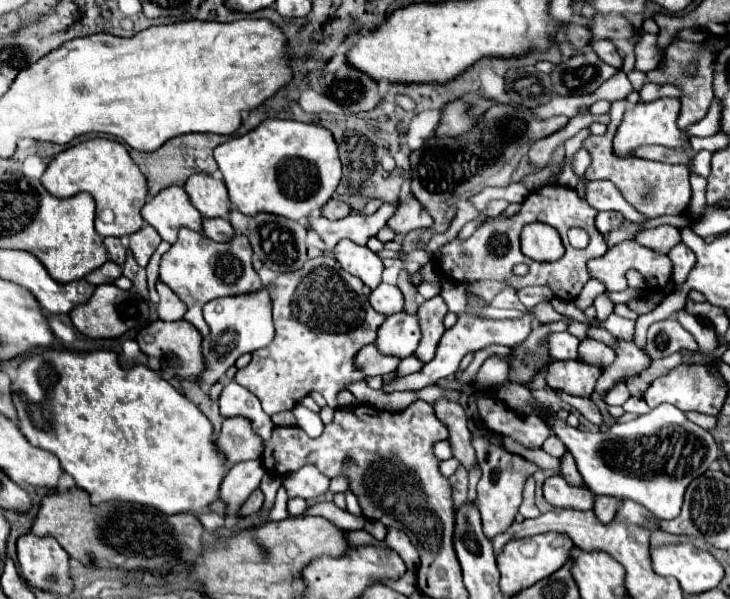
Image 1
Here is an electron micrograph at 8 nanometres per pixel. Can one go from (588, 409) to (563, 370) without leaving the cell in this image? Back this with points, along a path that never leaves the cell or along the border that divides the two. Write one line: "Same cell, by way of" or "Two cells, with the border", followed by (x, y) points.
Two cells, with the border (555, 390), (563, 391), (563, 393), (568, 393), (574, 396), (581, 396), (582, 398), (590, 397)

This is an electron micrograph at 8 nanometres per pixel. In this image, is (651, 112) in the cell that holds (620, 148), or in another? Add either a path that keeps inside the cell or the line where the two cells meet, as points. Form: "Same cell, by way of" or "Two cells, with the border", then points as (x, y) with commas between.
Same cell, by way of (637, 129)

